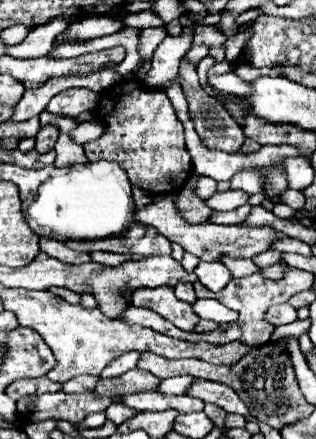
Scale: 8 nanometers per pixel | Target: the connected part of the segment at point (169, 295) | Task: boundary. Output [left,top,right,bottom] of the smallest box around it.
[131,286,201,330]

